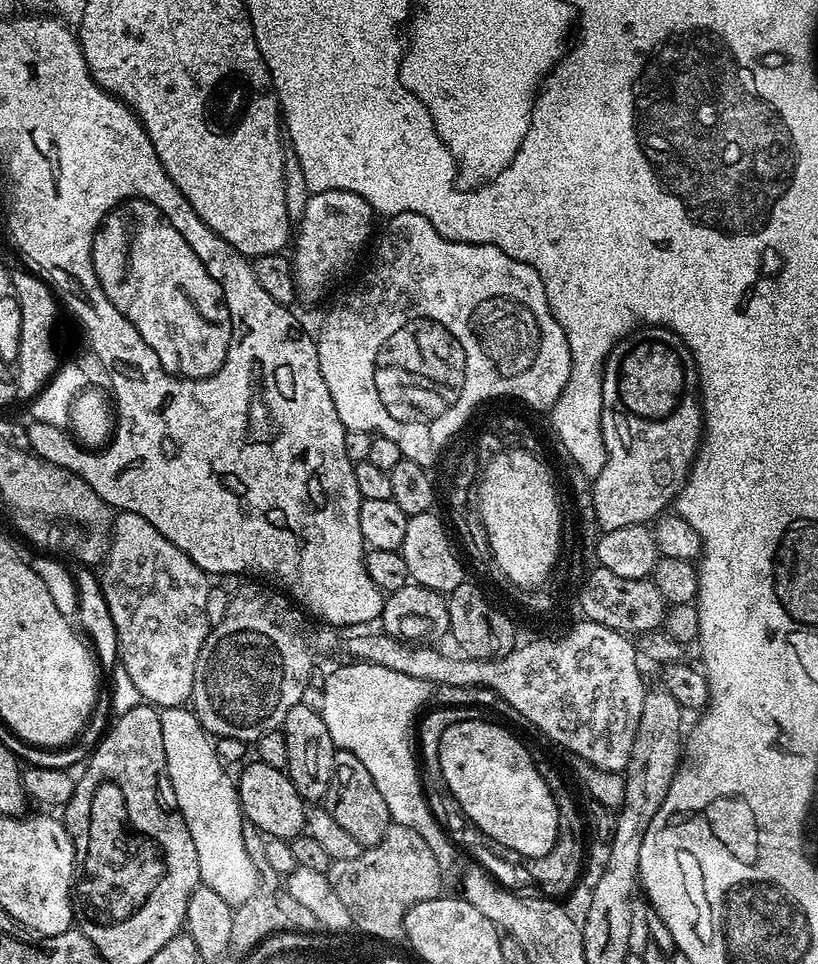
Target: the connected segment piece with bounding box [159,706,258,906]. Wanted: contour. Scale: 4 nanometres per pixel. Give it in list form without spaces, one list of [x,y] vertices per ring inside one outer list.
[[[191,707],[159,709],[162,722],[162,746],[166,746],[166,770],[170,786],[174,786],[174,798],[178,798],[178,810],[194,838],[194,850],[198,850],[198,870],[203,887],[214,890],[226,902],[233,906],[246,903],[257,895],[256,864],[248,853],[248,844],[244,841],[246,821],[240,811],[240,796],[236,793],[236,780],[228,777],[220,756],[216,753],[217,741],[199,724]]]

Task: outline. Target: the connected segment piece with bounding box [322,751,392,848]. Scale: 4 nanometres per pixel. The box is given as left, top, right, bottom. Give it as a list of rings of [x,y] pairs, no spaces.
[[[337,751],[334,774],[322,804],[328,809],[330,818],[334,818],[334,822],[343,826],[364,848],[373,848],[392,823],[390,810],[386,810],[386,801],[378,791],[374,778],[370,778],[366,766],[362,766],[362,762],[358,762],[358,758],[349,752]]]

